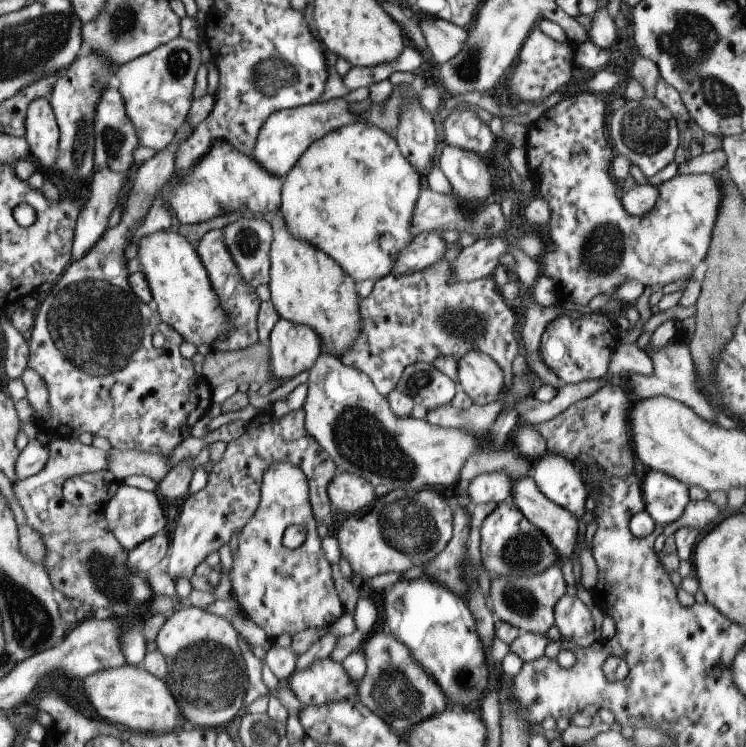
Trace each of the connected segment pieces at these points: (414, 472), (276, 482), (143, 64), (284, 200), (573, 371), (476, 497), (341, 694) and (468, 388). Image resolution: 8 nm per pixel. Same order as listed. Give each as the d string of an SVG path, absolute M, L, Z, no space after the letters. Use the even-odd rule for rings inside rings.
M320 353L314 366L309 370L308 390L303 404L305 426L308 434L329 454L338 472L349 472L365 478L376 487L386 484L390 491L398 489L435 489L458 486L462 468L472 458L472 454L488 448L487 434L472 434L466 428L444 428L420 420L414 416L396 416L389 406L388 399L374 386L364 372L346 366L332 354Z
M274 462L267 473L263 474L260 506L237 536L238 548L232 554L230 570L233 598L240 602L241 612L246 618L262 627L269 640L273 641L281 634L294 636L308 628L324 629L336 622L344 613L334 586L331 564L322 550L322 540L318 536L316 526L306 475L300 468L288 462ZM296 524L306 527L306 539L299 547L290 549L282 543L282 536L288 527Z
M178 37L148 54L119 65L115 85L122 95L126 114L136 130L140 146L161 151L174 140L176 132L186 121L194 100L195 78L202 62L200 45Z
M360 120L329 132L308 147L282 179L279 211L294 238L324 251L360 284L364 280L378 280L389 275L396 254L416 238L416 234L412 234L412 214L423 184L422 175L404 158L394 135Z
M608 312L584 313L578 318L560 315L546 325L539 353L562 385L578 384L594 379L600 380L606 376L612 353L618 343L619 333L616 331L614 317Z
M490 472L474 478L467 486L467 498L471 506L492 501L504 502L512 497L512 480L504 472Z
M330 657L317 660L306 670L293 672L286 679L289 690L304 707L359 700L358 684L348 678L341 663Z
M471 348L457 364L460 388L474 405L486 406L501 398L504 372L488 354Z

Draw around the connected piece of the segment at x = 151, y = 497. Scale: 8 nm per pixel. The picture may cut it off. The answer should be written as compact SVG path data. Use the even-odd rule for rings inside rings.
M121 482L114 496L105 504L105 518L108 528L118 542L129 552L145 540L166 529L165 503L156 491L145 491Z

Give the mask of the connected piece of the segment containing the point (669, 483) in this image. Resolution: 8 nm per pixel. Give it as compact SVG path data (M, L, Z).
M650 470L644 478L642 494L645 510L656 525L676 522L689 503L689 487L663 472Z

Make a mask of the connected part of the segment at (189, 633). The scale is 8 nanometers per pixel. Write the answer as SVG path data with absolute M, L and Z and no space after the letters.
M187 603L168 617L155 641L157 649L165 656L167 662L168 674L164 681L170 694L176 698L184 718L187 719L185 727L226 727L237 715L242 716L246 713L244 705L248 684L246 663L238 644L239 634L230 623L230 617L224 618Z

